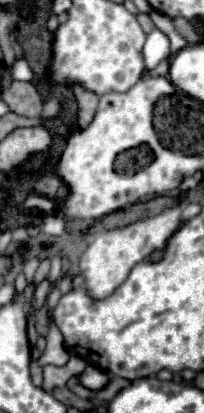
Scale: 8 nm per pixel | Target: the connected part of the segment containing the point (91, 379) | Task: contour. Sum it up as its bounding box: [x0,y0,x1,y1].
[80,365,108,391]

